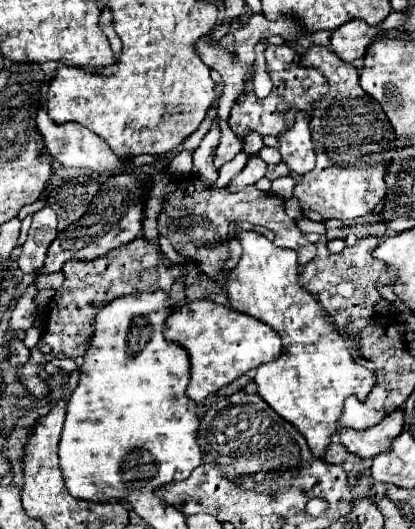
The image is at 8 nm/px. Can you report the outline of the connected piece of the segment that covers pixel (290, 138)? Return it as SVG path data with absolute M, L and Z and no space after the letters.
M298 113L296 123L286 133L282 133L278 139L280 139L282 161L288 165L292 173L304 175L314 169L316 153L314 153L314 145L310 139L308 119L302 113Z

